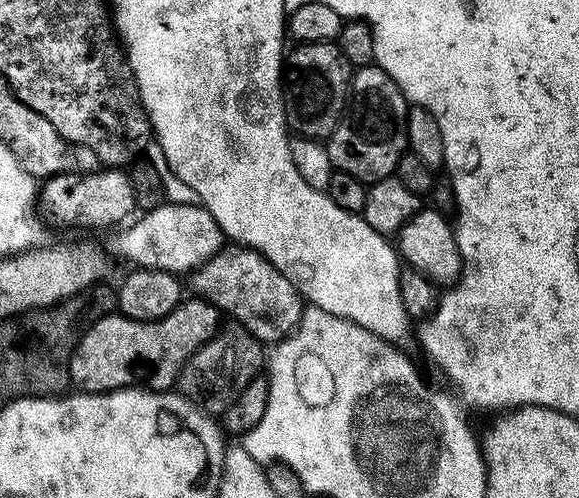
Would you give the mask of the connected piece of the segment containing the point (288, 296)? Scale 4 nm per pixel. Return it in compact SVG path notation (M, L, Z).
M224 247L190 274L196 298L208 301L232 322L244 325L257 340L278 343L299 326L305 302L299 292L254 249Z

